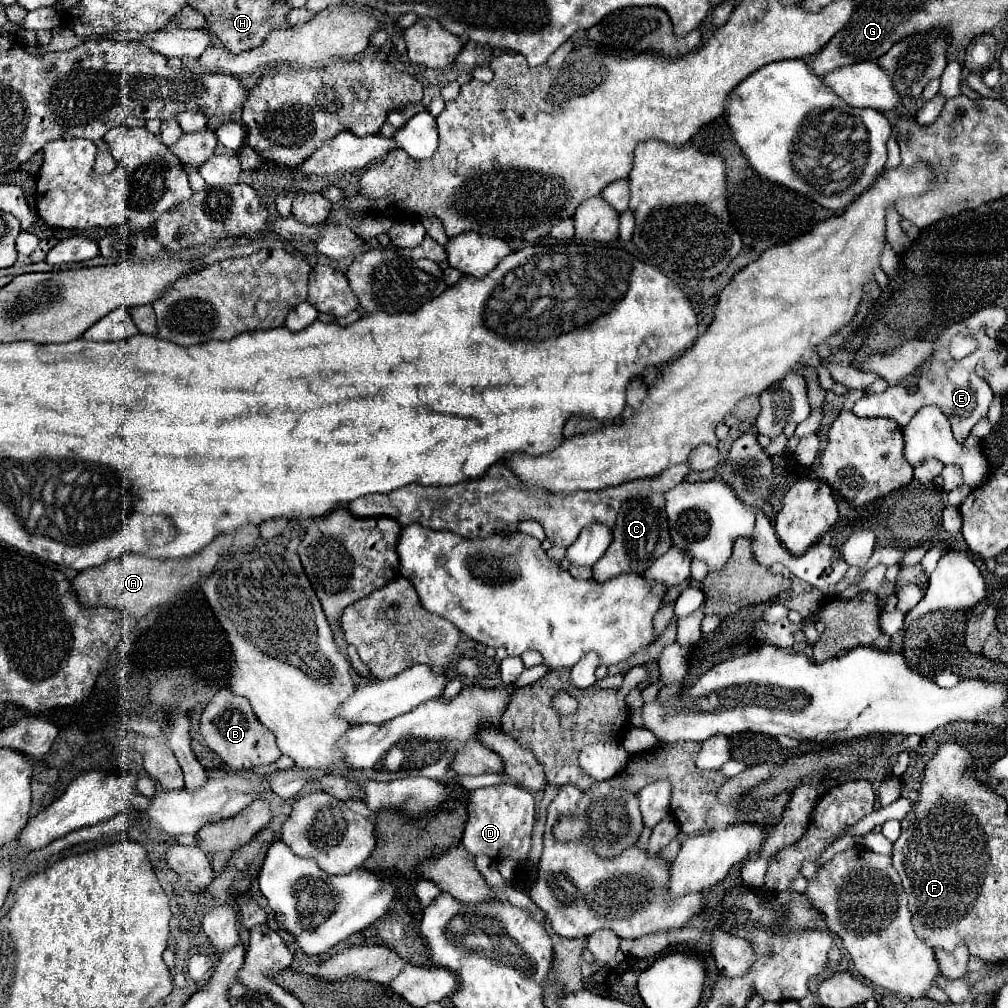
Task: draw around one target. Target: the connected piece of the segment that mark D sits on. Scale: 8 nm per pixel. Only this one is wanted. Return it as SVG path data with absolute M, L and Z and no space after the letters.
M516 784L478 788L470 794L468 822L464 828L462 844L470 854L486 854L492 860L498 860L502 856L524 860L530 850L532 828L534 828L534 798L528 790Z

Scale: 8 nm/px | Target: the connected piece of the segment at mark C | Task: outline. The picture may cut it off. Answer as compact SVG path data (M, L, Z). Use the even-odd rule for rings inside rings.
M652 492L652 496L638 496L638 498L628 498L616 518L616 526L612 530L614 540L608 546L606 554L592 566L594 570L594 580L596 582L606 582L610 578L616 578L624 572L636 572L644 574L646 568L668 548L672 546L672 538L668 534L668 516L664 512L664 492Z

